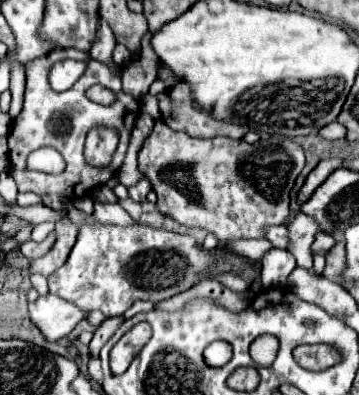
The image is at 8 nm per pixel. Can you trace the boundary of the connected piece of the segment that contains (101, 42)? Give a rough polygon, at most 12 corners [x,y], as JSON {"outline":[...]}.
{"outline":[[100,18],[92,56],[114,66],[114,34]]}

